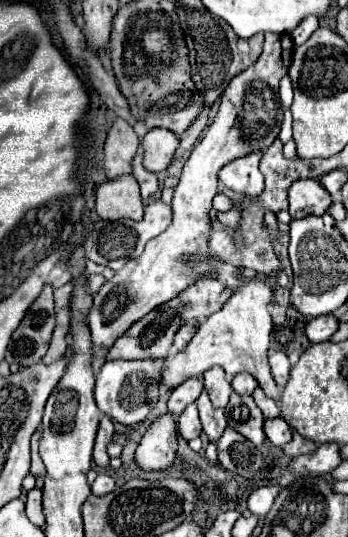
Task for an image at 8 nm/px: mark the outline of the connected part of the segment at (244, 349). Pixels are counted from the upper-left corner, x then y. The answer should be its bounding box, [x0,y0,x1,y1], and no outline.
[159,277,279,401]

